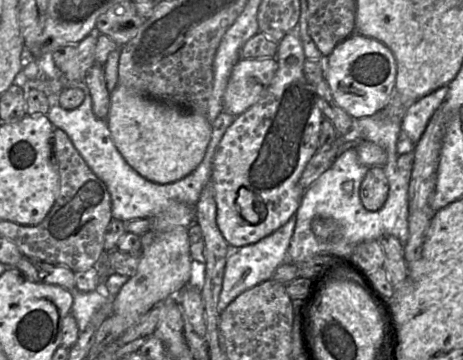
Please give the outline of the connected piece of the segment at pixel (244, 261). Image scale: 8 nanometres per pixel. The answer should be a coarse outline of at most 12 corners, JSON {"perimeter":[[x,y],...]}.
{"perimeter":[[296,214],[226,260],[221,313],[272,279],[287,253]]}

